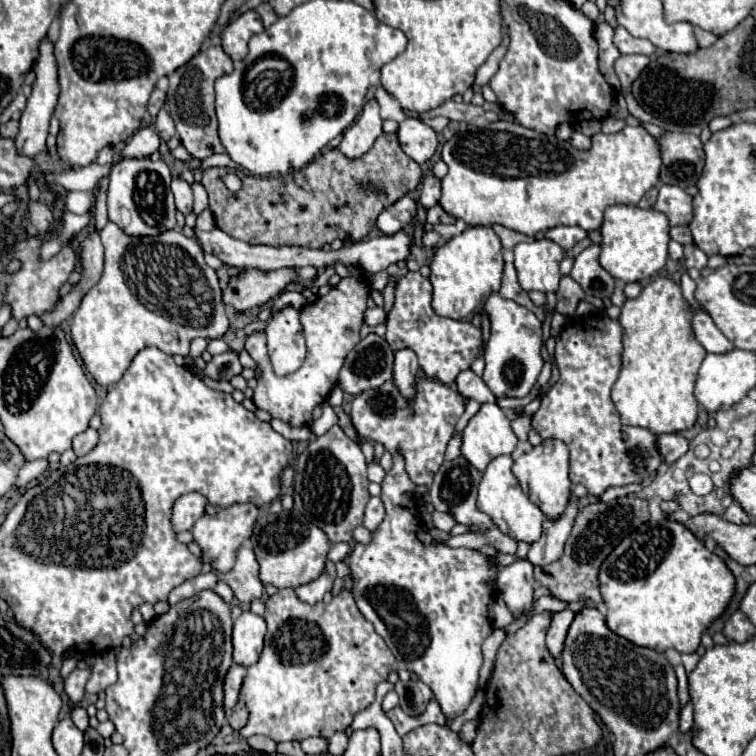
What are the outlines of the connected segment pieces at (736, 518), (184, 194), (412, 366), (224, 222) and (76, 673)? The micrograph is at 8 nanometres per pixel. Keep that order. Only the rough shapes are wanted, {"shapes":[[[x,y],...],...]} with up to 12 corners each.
{"shapes":[[[739,503],[725,511],[723,517],[735,525],[749,525],[751,517]],[[173,177],[175,207],[187,215],[193,209],[191,185]],[[411,349],[395,353],[393,381],[405,399],[413,399],[419,377]],[[383,133],[285,177],[209,167],[215,225],[233,239],[321,249],[361,241],[421,167]],[[73,669],[65,679],[65,693],[73,703],[85,697],[85,683],[91,677],[87,669]]]}

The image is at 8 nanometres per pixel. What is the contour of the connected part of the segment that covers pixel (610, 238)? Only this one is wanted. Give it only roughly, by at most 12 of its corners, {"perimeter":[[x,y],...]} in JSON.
{"perimeter":[[611,205],[599,263],[621,283],[667,261],[669,219]]}

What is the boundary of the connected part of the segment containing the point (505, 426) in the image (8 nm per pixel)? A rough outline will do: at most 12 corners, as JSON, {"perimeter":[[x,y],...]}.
{"perimeter":[[497,403],[463,429],[461,455],[479,471],[513,453],[517,437]]}

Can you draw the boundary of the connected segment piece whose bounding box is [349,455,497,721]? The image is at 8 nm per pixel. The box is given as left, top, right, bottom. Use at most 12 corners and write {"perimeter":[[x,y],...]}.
{"perimeter":[[401,455],[353,597],[443,715],[477,691],[497,569],[419,527]]}

